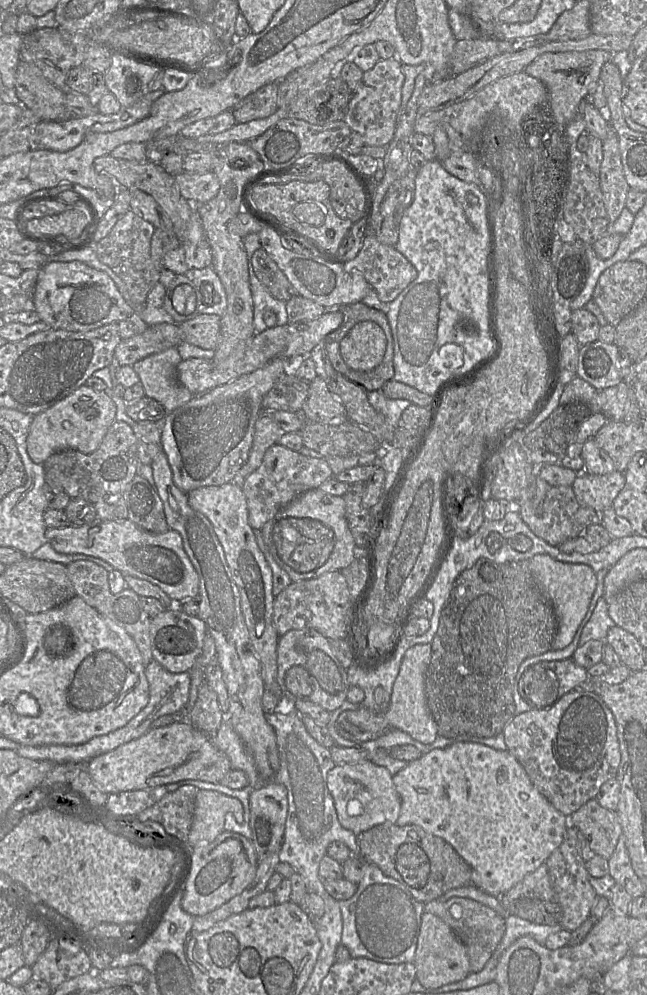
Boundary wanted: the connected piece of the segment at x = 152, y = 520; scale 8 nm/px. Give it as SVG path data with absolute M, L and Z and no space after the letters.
M136 474L128 484L125 491L125 502L127 504L128 518L143 530L151 533L163 533L170 529L166 521L163 502L155 486L152 486L143 477Z

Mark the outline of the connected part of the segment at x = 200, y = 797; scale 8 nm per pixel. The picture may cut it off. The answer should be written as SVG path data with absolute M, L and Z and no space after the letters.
M198 790L188 843L198 846L214 841L224 830L225 815L231 812L238 823L243 822L240 800L213 790Z

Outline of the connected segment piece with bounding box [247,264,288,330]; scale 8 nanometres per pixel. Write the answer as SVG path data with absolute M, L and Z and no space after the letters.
M248 266L249 283L253 299L253 326L254 330L263 329L266 325L263 314L266 310L272 310L276 314L277 325L282 326L288 323L286 302L273 297L264 285L257 279L253 266Z

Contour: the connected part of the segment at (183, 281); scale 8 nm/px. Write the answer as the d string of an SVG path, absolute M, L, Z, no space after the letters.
M174 274L171 284L165 290L165 297L162 307L173 318L176 324L181 324L184 321L194 318L194 309L196 307L196 300L200 298L200 287L197 288L193 282L182 274Z

